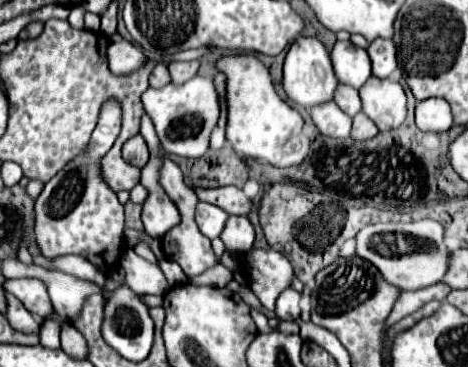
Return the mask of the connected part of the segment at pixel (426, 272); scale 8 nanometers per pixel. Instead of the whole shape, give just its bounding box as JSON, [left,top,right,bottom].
[356,220,450,290]

